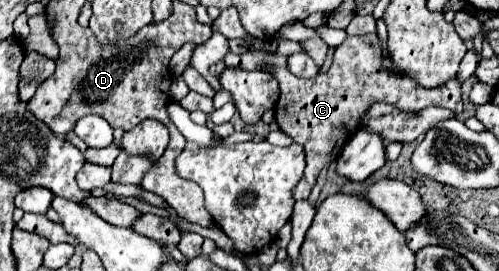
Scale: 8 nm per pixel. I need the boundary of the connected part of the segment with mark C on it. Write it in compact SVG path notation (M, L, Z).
M361 35L361 37L347 37L335 51L333 65L329 71L319 73L313 79L299 79L287 71L287 59L279 55L267 55L259 51L247 51L245 55L233 55L227 53L223 57L227 67L239 67L239 69L257 69L261 61L275 65L275 79L281 87L281 97L275 105L275 121L279 123L279 129L287 133L295 143L299 143L305 151L305 173L299 181L299 185L293 189L293 197L297 201L307 199L319 171L327 167L331 161L337 159L337 151L341 151L343 143L349 141L359 131L359 119L367 111L369 105L383 101L399 107L401 111L421 111L429 105L449 109L453 113L461 113L461 85L453 79L449 83L443 83L441 87L425 89L411 77L399 77L381 67L381 47L377 41L377 35Z

